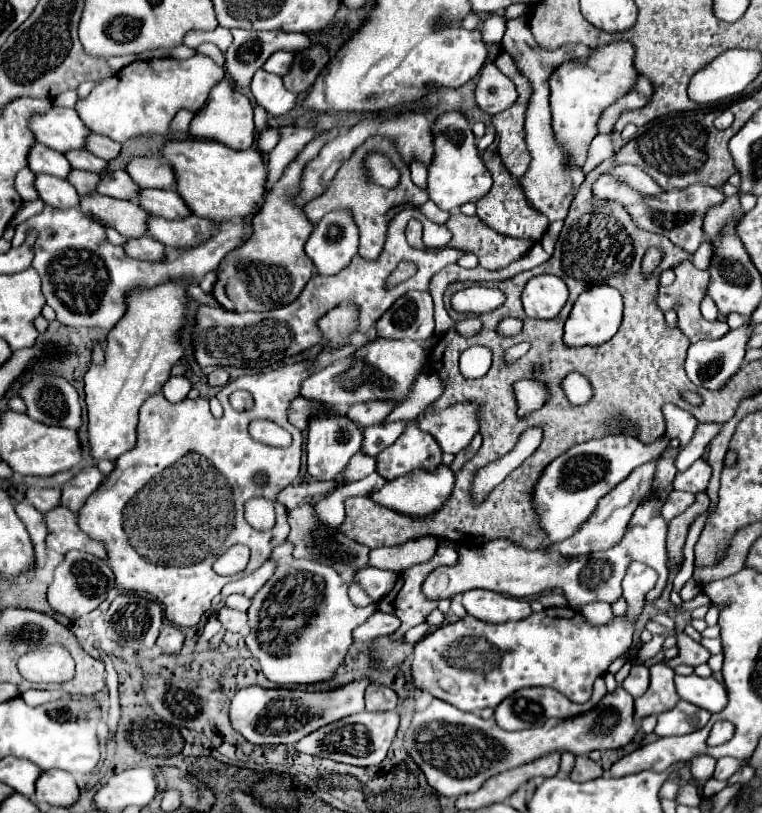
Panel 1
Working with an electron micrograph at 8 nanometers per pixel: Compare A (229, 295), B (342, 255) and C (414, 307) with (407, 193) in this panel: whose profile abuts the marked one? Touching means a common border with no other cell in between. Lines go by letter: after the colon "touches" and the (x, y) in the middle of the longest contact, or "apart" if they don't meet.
A: touches (307, 217)
B: touches (353, 220)
C: apart

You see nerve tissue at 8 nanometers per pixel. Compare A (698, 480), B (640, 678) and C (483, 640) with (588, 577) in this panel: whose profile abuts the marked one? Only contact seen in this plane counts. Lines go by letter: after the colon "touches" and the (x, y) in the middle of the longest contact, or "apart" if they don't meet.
A: touches (673, 480)
B: apart
C: touches (645, 564)

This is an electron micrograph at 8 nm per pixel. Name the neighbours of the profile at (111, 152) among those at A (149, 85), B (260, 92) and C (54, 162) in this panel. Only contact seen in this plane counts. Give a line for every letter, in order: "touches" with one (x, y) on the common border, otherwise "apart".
A: touches (108, 137)
B: apart
C: apart

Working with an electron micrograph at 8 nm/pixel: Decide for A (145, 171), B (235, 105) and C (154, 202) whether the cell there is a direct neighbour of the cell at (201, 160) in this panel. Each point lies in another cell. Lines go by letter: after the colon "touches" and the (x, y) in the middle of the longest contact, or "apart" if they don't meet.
A: touches (173, 170)
B: touches (222, 144)
C: touches (183, 200)

